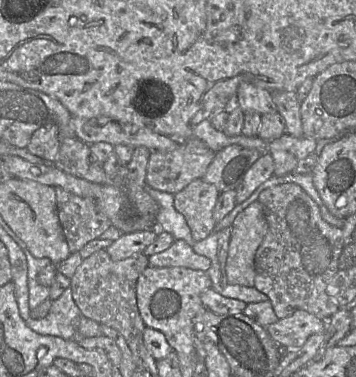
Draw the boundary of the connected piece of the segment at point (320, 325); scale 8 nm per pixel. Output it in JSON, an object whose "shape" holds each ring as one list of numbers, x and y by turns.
{"shape":[[296,310,292,315,270,324,266,330,282,347,298,349,311,335,324,333,326,321,307,311]]}

